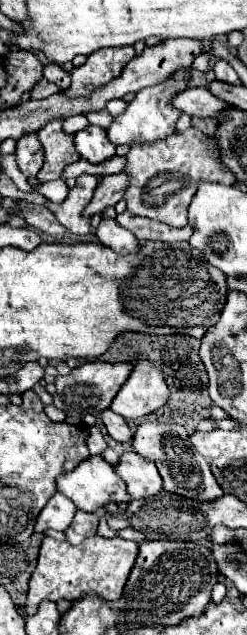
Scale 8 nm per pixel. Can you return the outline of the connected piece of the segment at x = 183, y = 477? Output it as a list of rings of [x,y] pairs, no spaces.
[[[145,421],[137,427],[135,439],[133,439],[135,453],[141,457],[153,461],[163,477],[163,489],[187,499],[195,501],[215,501],[223,497],[223,489],[215,483],[215,477],[211,475],[211,469],[207,467],[207,461],[191,447],[187,431],[177,423],[159,423],[159,421]]]

